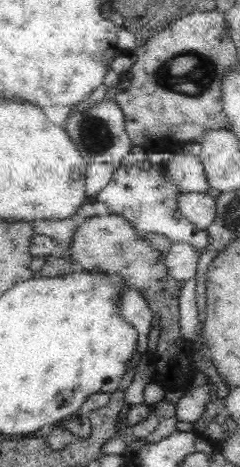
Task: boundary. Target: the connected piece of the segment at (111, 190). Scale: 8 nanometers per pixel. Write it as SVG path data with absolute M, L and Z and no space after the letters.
M144 161L144 163L133 164L129 167L124 165L116 169L110 183L98 193L98 196L96 196L93 201L108 205L110 214L122 216L122 218L128 220L137 231L162 235L166 237L168 241L171 241L171 243L178 243L178 241L189 243L201 252L202 249L206 247L206 244L209 243L210 238L206 230L198 229L198 227L194 226L186 217L182 216L182 212L178 209L177 204L180 195L181 192L178 190L176 183L173 183L170 176L168 176L165 167L151 165L149 162Z

